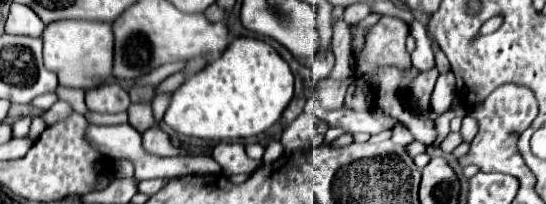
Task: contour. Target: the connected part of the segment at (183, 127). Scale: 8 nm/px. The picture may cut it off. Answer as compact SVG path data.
M235 37L231 45L205 69L189 77L171 97L163 121L177 133L199 139L231 141L269 129L293 97L293 73L279 53L265 41Z

